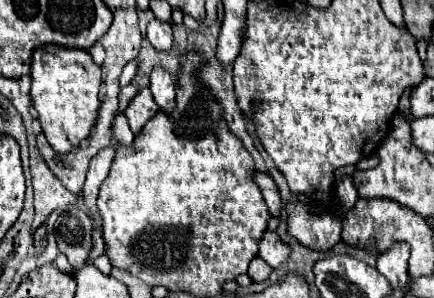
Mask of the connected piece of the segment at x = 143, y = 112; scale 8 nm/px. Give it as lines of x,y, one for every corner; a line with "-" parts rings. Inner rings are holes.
146,86
146,88
140,88
140,90
136,92
136,96
130,100
130,104
128,104
126,110
124,110
124,116
128,118
128,124
130,124
132,132
138,134
138,132
142,130
142,126
144,126
152,116
158,114
158,110
160,110
160,108
156,106
156,102
154,102
154,98
152,98
152,92
150,92
150,88

